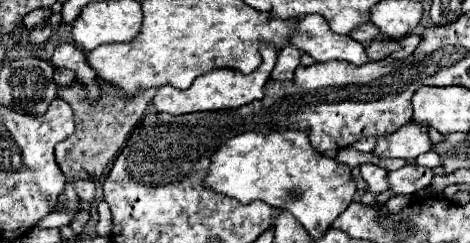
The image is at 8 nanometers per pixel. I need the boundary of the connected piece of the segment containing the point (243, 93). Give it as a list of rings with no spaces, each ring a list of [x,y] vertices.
[[[260,44],[260,54],[262,54],[262,64],[252,74],[242,74],[236,70],[218,68],[218,70],[212,70],[204,76],[198,76],[188,90],[178,90],[170,84],[158,88],[158,94],[152,100],[154,110],[156,112],[168,112],[172,116],[180,116],[180,114],[200,112],[200,110],[228,110],[228,108],[244,106],[252,100],[260,100],[262,88],[264,88],[266,80],[270,78],[270,72],[272,72],[274,62],[276,62],[276,48],[272,44]]]

